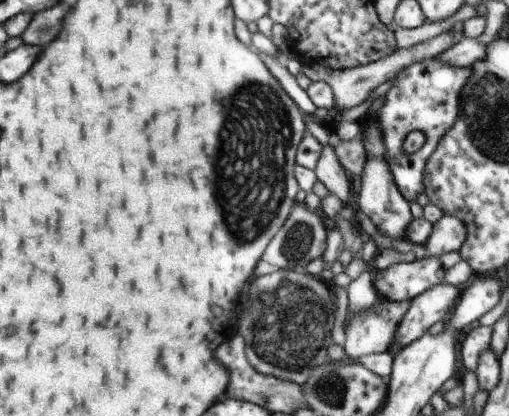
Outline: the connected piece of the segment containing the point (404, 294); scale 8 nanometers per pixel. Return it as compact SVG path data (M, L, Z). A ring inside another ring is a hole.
M458 251L448 256L426 256L422 260L409 263L396 263L378 270L375 285L379 298L398 301L411 301L428 288L445 282L446 270L463 260Z

